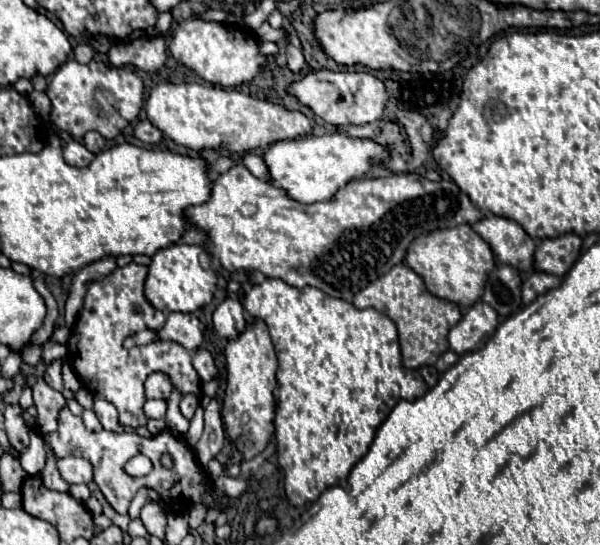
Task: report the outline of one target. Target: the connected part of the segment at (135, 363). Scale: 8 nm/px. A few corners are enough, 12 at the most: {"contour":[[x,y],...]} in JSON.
{"contour":[[145,265],[91,283],[67,341],[89,393],[137,429],[143,383],[163,371],[201,391],[191,355],[159,339],[165,315],[145,299]]}

